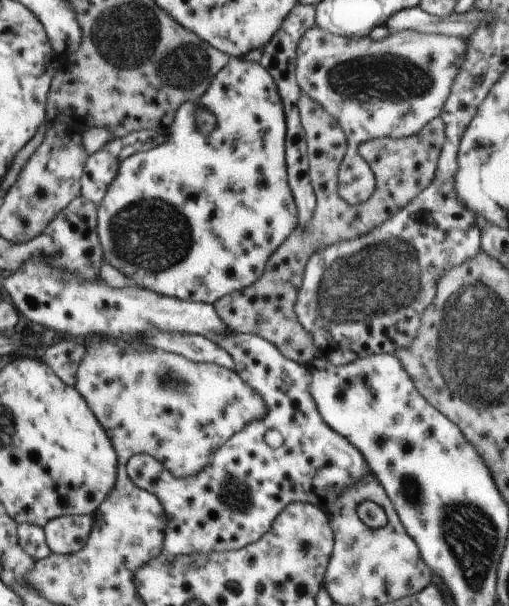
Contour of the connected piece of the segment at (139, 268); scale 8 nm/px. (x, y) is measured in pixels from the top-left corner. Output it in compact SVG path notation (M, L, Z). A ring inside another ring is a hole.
M231 58L228 65L214 76L206 93L200 97L200 102L185 102L178 107L174 117L175 120L171 125L166 143L162 143L160 147L150 149L146 153L135 153L120 165L116 179L110 183L104 198L97 206L98 239L103 251L103 260L132 279L139 288L146 288L158 295L170 296L185 302L213 304L224 295L240 291L244 287L250 287L256 283L264 275L268 257L282 245L282 241L286 241L288 235L292 235L294 229L298 229L298 207L296 207L296 201L292 199L290 187L286 183L284 105L282 105L282 97L278 95L278 87L274 83L272 75L260 65L260 62L252 63L244 58ZM198 109L214 111L214 115L218 115L218 119L222 119L222 123L236 123L236 127L230 133L226 133L224 143L220 147L218 147L218 143L210 143L210 135L206 135L204 131L198 131Z

